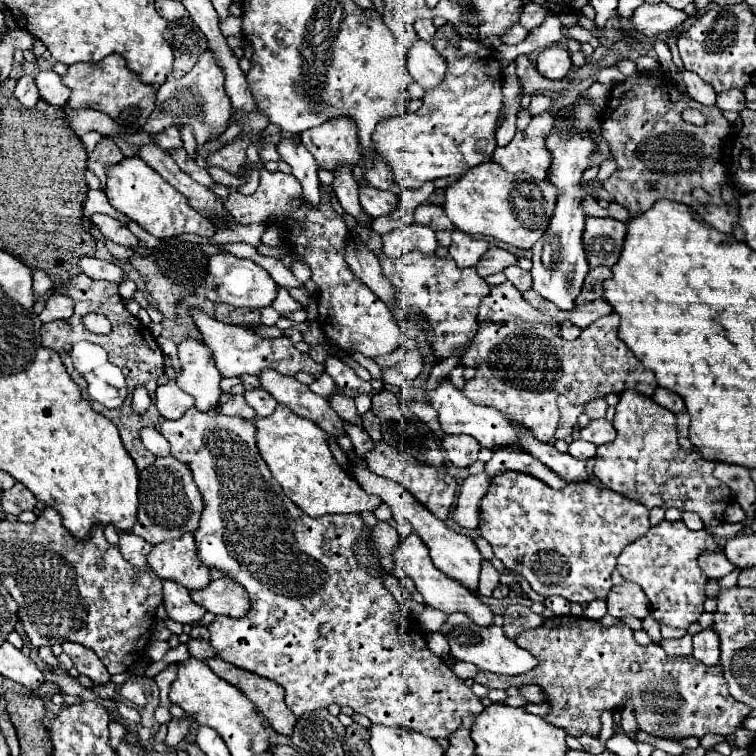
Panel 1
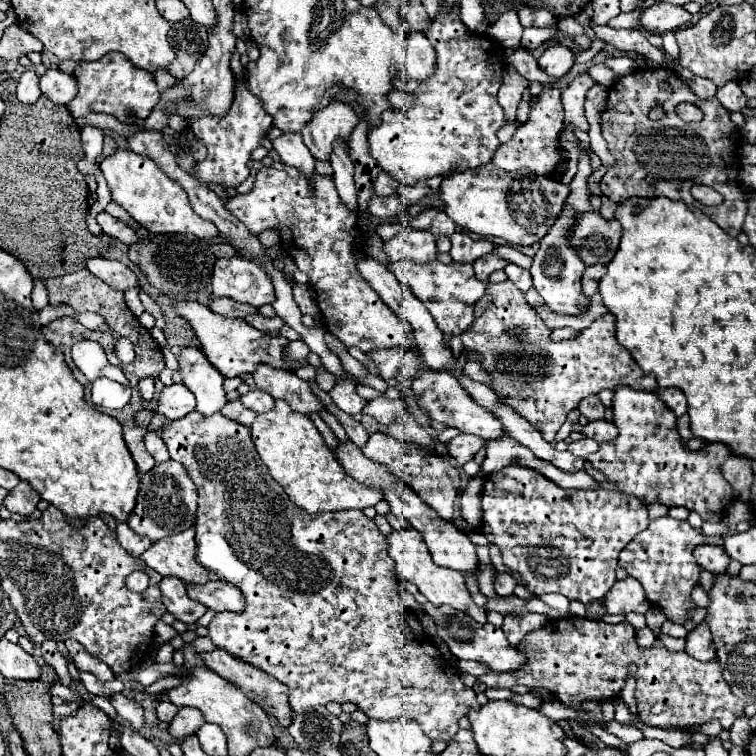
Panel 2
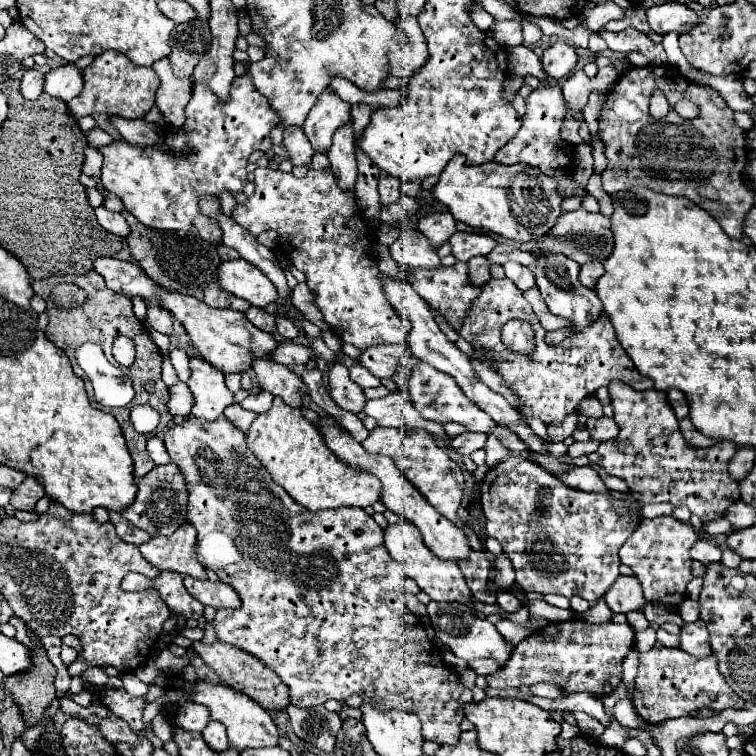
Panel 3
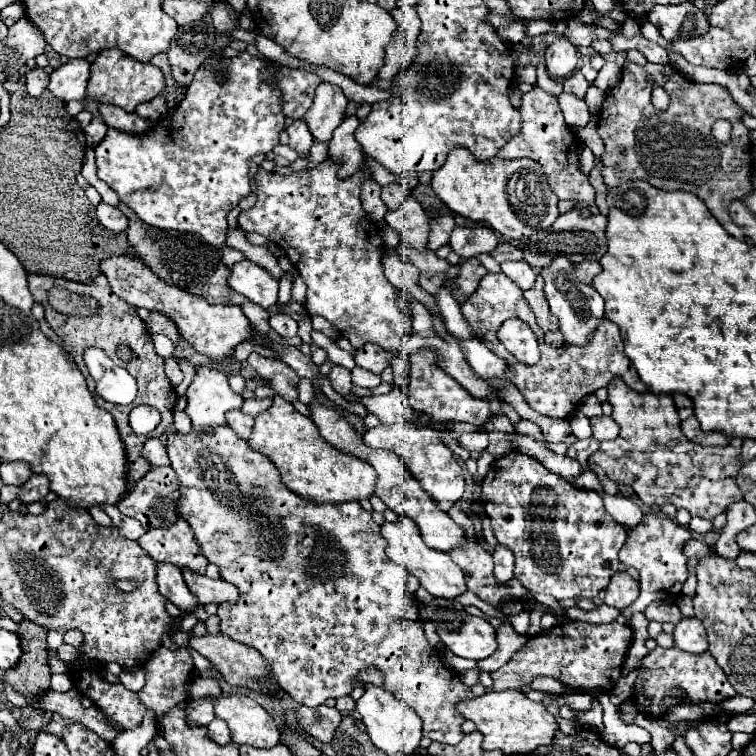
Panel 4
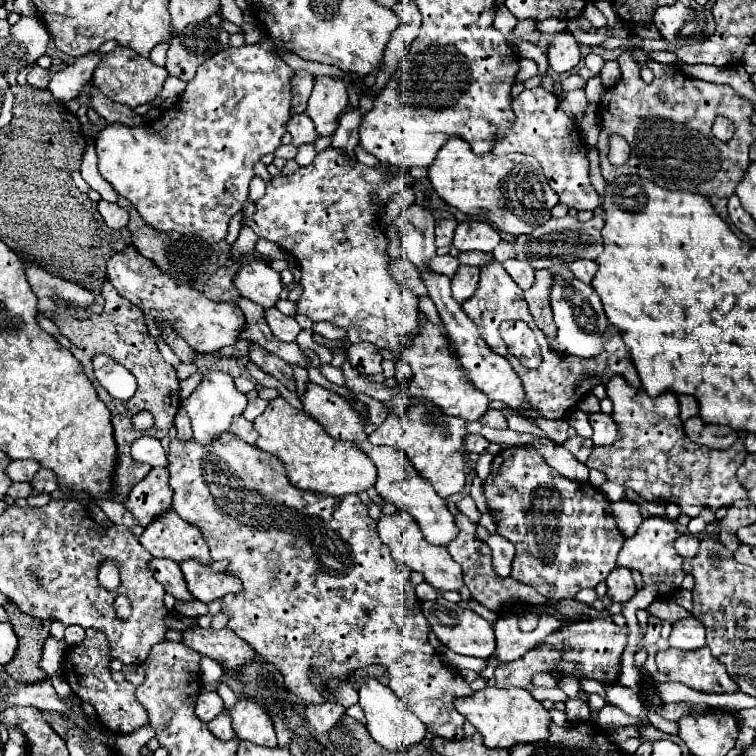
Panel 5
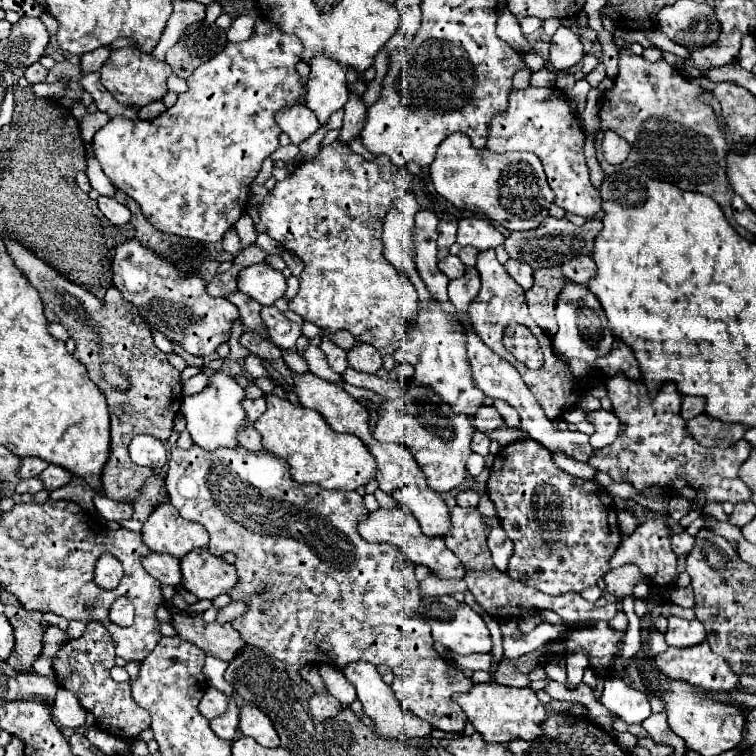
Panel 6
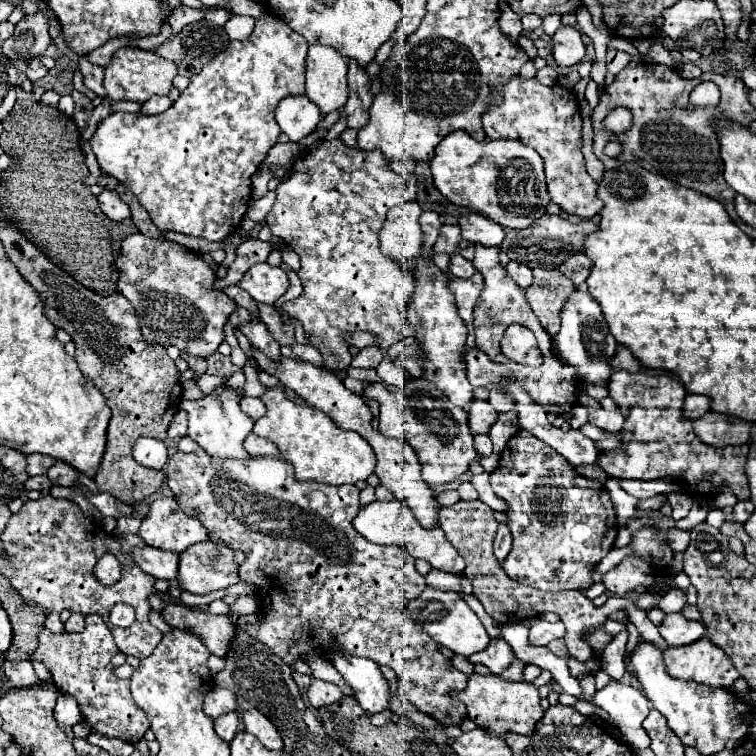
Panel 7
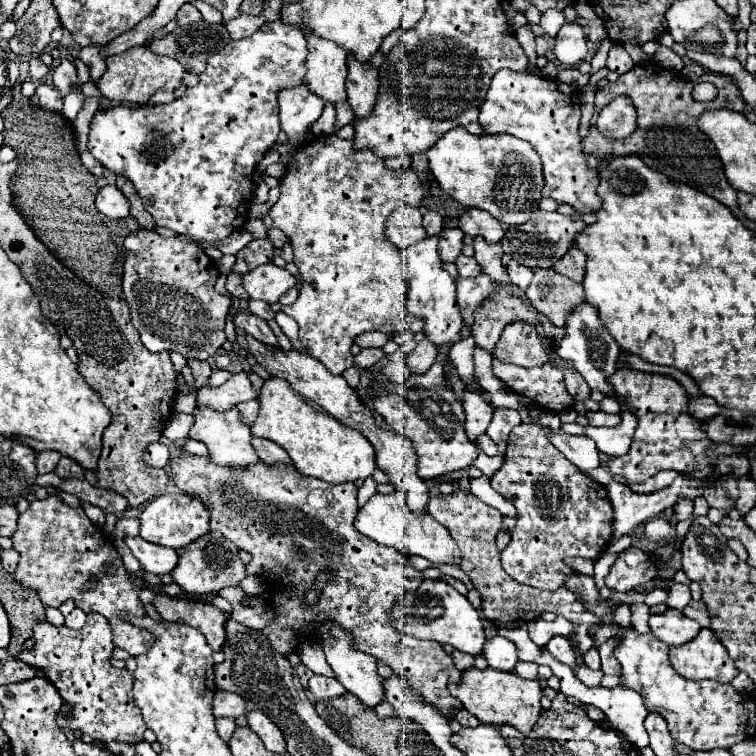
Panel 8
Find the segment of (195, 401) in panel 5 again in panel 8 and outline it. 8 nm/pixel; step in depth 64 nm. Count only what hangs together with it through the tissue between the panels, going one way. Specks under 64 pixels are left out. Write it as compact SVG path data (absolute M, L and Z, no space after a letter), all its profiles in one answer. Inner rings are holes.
M196 406L192 416L194 416L194 426L192 426L188 436L204 442L208 446L210 458L216 464L220 464L220 466L250 466L250 464L258 462L258 456L250 444L250 438L252 438L250 426L244 424L236 406L226 410L226 412L218 412L210 406Z

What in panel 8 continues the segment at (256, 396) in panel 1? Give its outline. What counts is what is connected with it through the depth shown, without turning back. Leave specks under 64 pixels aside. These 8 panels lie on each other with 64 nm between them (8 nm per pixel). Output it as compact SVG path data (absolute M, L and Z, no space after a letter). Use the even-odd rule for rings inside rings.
M248 400L248 402L238 404L236 408L240 410L240 414L244 416L244 420L246 420L248 424L254 424L254 420L256 420L256 416L258 416L258 410L260 410L260 404L258 404L258 400Z

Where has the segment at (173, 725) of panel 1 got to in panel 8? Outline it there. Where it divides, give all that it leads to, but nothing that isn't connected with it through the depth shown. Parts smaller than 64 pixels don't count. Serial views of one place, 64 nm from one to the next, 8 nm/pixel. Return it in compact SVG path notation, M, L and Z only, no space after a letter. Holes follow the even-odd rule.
M216 690L214 698L212 698L212 714L218 716L232 716L238 718L242 714L246 714L246 702L244 698L240 698L234 692L224 692L224 690Z

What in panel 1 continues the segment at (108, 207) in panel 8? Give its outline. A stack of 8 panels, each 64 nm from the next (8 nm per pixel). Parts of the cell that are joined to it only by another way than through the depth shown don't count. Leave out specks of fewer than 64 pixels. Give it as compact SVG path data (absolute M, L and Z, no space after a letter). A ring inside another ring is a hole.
M92 214L90 220L102 232L104 238L108 238L108 240L112 240L116 244L128 246L128 248L138 246L138 238L124 224L120 224L118 220L114 220L110 216L104 216L104 214Z

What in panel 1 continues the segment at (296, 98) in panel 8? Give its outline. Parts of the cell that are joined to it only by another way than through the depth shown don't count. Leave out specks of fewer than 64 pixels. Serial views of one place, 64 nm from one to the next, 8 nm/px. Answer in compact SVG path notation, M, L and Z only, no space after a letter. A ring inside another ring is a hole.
M282 140L278 144L278 152L286 164L292 168L292 176L300 180L302 198L306 204L316 206L320 202L320 182L318 182L318 166L316 160L302 144L294 144L292 140Z

